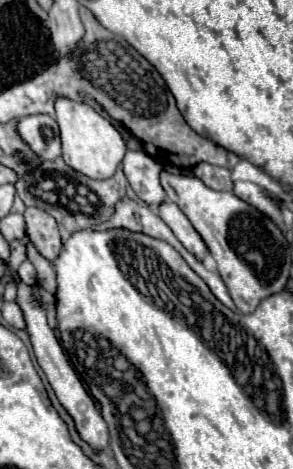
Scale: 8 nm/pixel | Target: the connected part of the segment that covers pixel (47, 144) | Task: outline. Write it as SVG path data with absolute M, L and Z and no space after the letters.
M28 115L18 121L18 135L22 141L46 161L60 157L60 129L50 115Z

